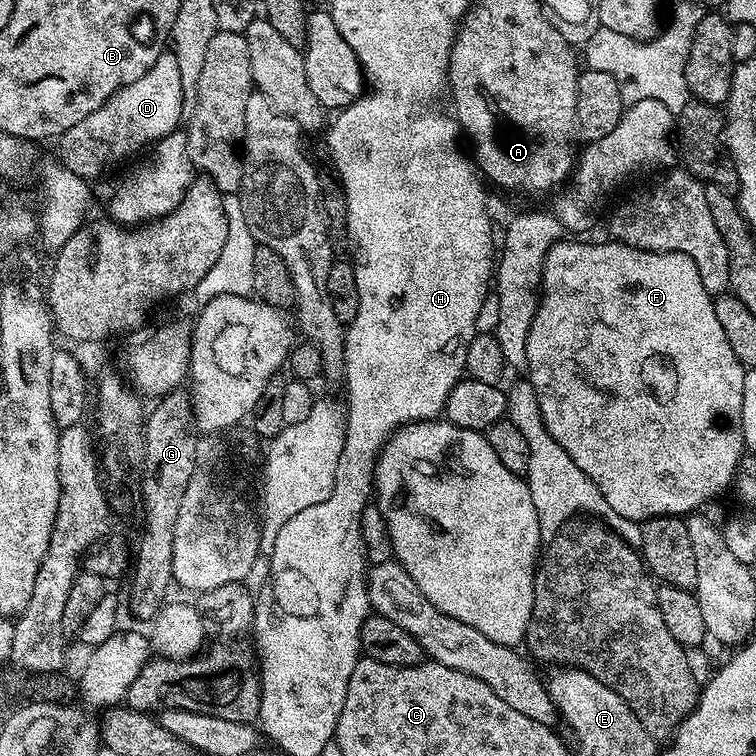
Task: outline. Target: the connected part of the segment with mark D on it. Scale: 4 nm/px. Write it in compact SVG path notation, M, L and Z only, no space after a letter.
M171 50L161 51L150 70L142 74L142 78L119 88L104 101L101 108L60 135L59 163L75 176L93 178L107 164L116 164L177 131L185 115L184 103L186 97L182 90L182 74L178 74L176 53Z

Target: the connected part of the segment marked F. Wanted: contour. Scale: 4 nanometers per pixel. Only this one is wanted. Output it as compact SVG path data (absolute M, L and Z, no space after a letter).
M564 238L559 244L555 244L549 250L544 259L544 269L540 275L539 291L542 295L539 297L536 313L532 319L530 326L530 334L526 338L526 379L532 384L534 394L537 395L538 406L541 408L542 421L545 422L546 430L553 436L554 441L570 454L570 458L574 460L575 465L579 467L590 478L594 485L601 491L607 507L619 518L626 520L635 520L643 522L652 520L656 516L678 516L687 517L689 514L695 513L703 506L707 500L712 500L715 496L720 496L724 491L733 487L736 473L742 464L742 457L745 455L746 449L743 440L742 430L742 386L745 374L744 365L738 362L738 358L734 358L734 350L730 350L730 342L726 342L726 334L722 330L721 324L718 322L718 314L714 314L714 296L713 293L707 292L702 286L702 278L698 274L698 266L694 266L694 262L686 254L681 252L646 252L638 250L632 246L618 244L615 242L607 242L608 244L583 244L580 238Z

